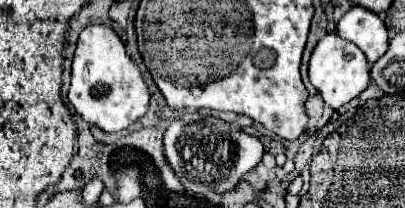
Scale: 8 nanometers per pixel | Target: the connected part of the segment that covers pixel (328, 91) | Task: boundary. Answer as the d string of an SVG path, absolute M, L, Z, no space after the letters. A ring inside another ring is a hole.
M326 33L314 47L308 67L310 83L316 87L316 91L322 95L324 103L332 109L338 109L346 103L350 103L354 97L358 97L370 83L370 67L366 61L366 55L346 39L340 39L336 33Z

